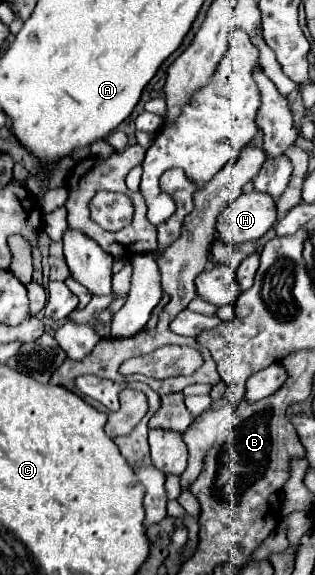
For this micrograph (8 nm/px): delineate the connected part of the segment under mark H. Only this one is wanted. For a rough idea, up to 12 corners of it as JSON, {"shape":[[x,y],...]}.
{"shape":[[262,192],[240,194],[216,220],[228,244],[256,242],[276,222]]}

